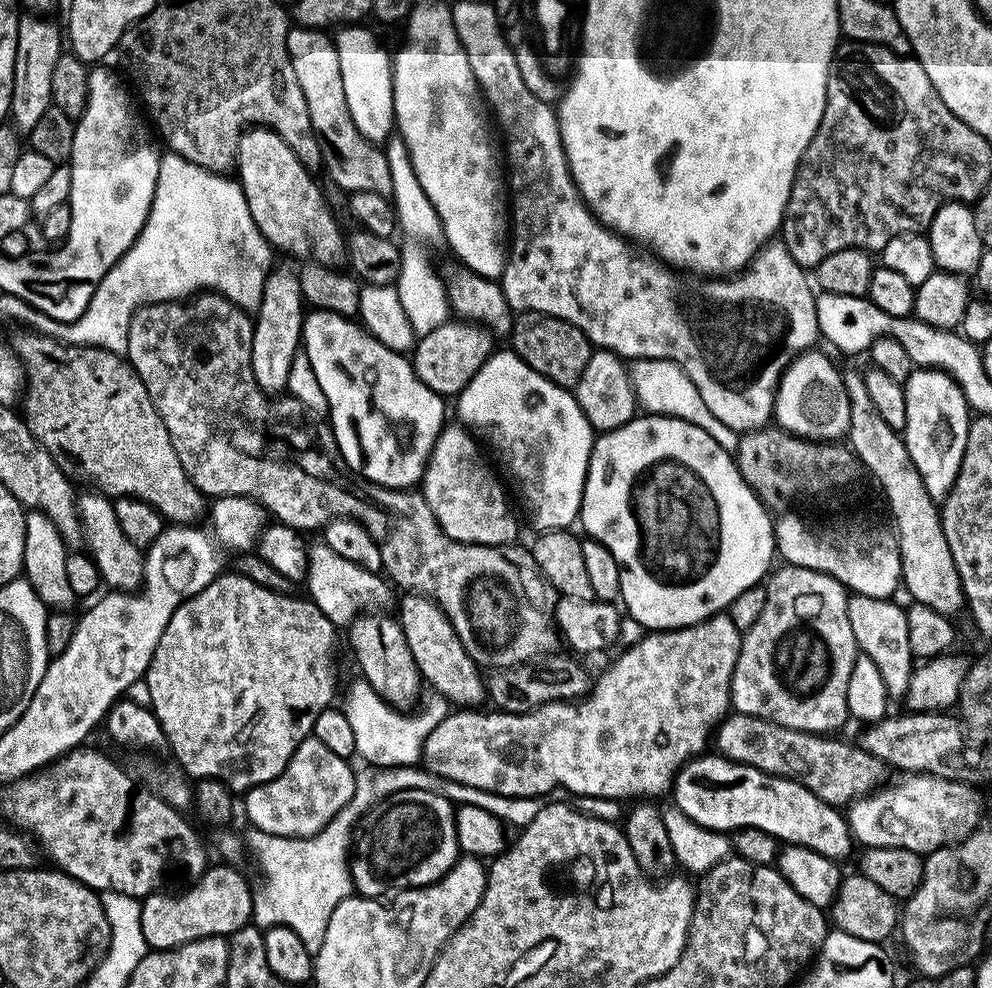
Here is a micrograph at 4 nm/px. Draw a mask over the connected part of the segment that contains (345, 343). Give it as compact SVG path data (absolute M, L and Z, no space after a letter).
M319 310L309 311L304 318L302 350L306 358L310 358L314 375L326 393L332 433L348 467L364 479L384 488L415 489L423 481L434 442L446 424L445 397L430 390L426 382L418 378L407 355L382 346L382 342L375 340L359 323L347 316Z

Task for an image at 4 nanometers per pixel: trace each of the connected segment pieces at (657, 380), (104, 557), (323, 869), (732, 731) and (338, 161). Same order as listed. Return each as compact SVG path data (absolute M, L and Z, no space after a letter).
M634 360L631 361L630 371L637 405L645 413L676 416L680 420L690 422L694 426L706 430L706 434L710 434L710 438L714 438L714 442L718 442L718 446L722 446L730 453L735 453L736 447L740 445L740 436L734 430L730 430L730 426L722 426L722 422L718 422L718 418L714 418L714 414L710 414L706 402L702 402L702 394L698 394L698 386L694 386L694 382L690 382L688 375L674 362Z
M88 490L85 496L79 497L78 507L80 526L84 529L83 541L93 562L98 566L101 581L113 592L135 593L144 583L144 552L138 546L134 546L134 542L126 538L122 526L118 526L112 500L99 491Z
M374 766L361 767L354 778L354 794L342 810L318 834L302 838L286 838L278 834L266 834L252 828L246 836L246 848L264 871L264 885L255 889L252 898L252 920L263 930L274 926L286 926L294 930L313 954L326 938L326 922L334 914L334 906L353 895L352 871L348 869L352 837L360 819L375 804L398 794L402 790L430 790L459 806L478 806L494 814L505 825L513 824L516 830L525 828L542 807L539 796L503 796L497 792L478 790L474 786L462 786L450 778L442 778L422 766Z
M738 711L724 717L714 729L714 748L719 755L733 760L746 766L754 766L771 776L781 776L787 780L798 782L806 786L822 802L833 806L847 806L854 800L860 800L876 791L885 783L886 765L874 754L870 754L865 748L860 747L859 743L852 742L847 744L844 740L832 740L831 735L817 734L815 732L803 732L787 728L781 724L775 724L773 720L763 720L757 716L747 716Z
M293 27L288 34L288 53L294 66L294 74L298 77L298 86L302 86L302 94L306 94L310 122L314 122L316 137L320 139L320 148L324 151L323 167L328 168L327 175L349 194L374 190L378 194L391 197L392 175L385 149L362 138L362 134L358 134L358 126L354 126L354 118L350 118L350 106L346 106L346 90L342 90L342 69L338 67L338 50L333 37L314 28Z

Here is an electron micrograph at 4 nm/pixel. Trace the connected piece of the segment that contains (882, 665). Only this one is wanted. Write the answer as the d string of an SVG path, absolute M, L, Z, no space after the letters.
M852 594L848 597L846 614L850 618L850 630L854 630L857 649L878 666L889 697L904 698L908 695L910 678L914 671L914 657L910 646L906 611L892 603L896 602L891 599L870 598L866 594Z

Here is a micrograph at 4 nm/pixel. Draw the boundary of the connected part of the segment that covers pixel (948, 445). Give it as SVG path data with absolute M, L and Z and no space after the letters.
M917 367L903 386L906 394L904 445L910 454L910 462L914 462L914 470L918 470L926 486L926 494L934 501L943 502L962 466L970 423L968 403L956 379L939 368Z

